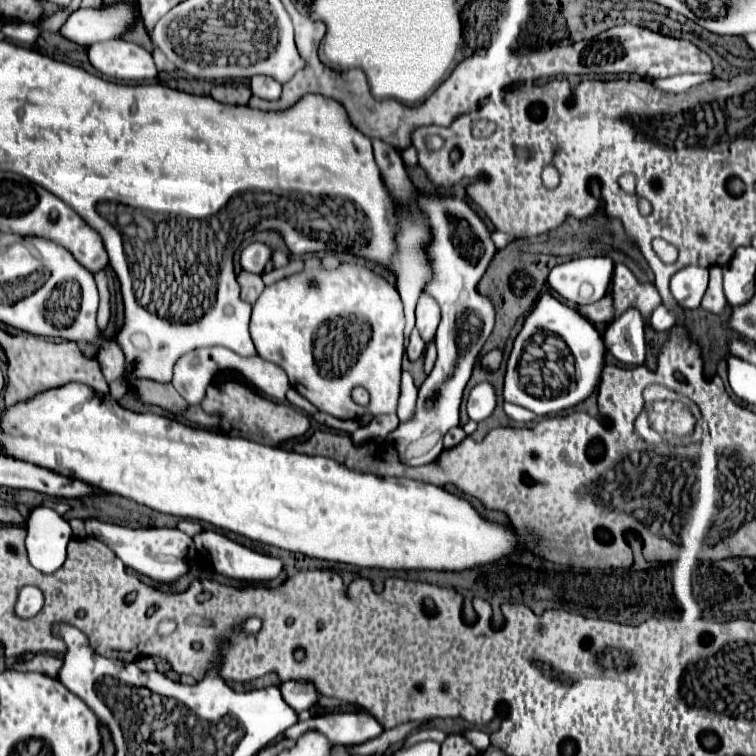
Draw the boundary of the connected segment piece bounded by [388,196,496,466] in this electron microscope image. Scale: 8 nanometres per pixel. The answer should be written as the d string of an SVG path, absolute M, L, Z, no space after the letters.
M422 196L420 200L420 206L428 216L426 222L434 234L434 242L428 248L434 262L434 280L426 286L426 292L438 300L442 308L442 320L436 332L438 360L434 370L420 386L416 414L410 422L402 422L388 436L388 440L400 452L400 460L408 466L430 464L444 450L440 440L450 428L460 424L460 402L472 374L476 354L482 350L482 344L488 340L494 328L494 304L490 298L478 294L476 288L496 252L488 228L464 200L432 196Z

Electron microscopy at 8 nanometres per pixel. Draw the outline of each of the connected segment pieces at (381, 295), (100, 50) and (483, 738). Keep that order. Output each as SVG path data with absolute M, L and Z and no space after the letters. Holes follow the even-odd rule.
M308 258L304 260L304 270L294 274L294 276L288 276L284 280L278 280L274 282L272 286L266 286L264 292L260 294L260 298L256 300L254 304L254 310L252 310L252 322L250 322L250 334L252 334L252 340L254 340L254 346L260 354L260 358L268 360L268 362L274 362L276 366L280 366L288 378L290 378L290 384L292 388L296 388L304 398L308 398L320 412L326 412L330 416L336 416L336 418L342 418L342 420L360 420L364 414L372 414L372 416L380 416L380 414L396 414L396 408L398 408L398 398L400 398L400 374L402 374L402 356L404 356L404 310L402 310L402 300L400 300L400 294L398 290L386 280L382 278L380 274L376 274L372 268L364 266L364 264L356 264L356 262L344 262L340 264L338 268L334 270L326 270L322 266L322 260L320 258ZM316 280L318 288L314 288L310 282ZM356 386L362 386L368 390L370 394L370 406L358 406L354 400L352 400L352 390Z
M124 40L92 44L90 64L104 76L118 80L152 80L158 76L152 54L142 46Z
M470 730L470 732L466 732L464 734L480 752L484 752L488 746L490 746L490 738L488 738L488 734L484 734L484 732L480 732L480 730Z

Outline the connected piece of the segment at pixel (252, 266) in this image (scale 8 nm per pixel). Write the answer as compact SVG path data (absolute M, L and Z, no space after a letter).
M252 242L250 246L246 246L240 254L240 264L244 270L254 272L254 274L262 274L268 260L272 258L272 250L262 244L262 242Z

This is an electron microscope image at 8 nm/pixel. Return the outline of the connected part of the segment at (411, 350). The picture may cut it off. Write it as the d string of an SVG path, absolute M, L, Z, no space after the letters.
M416 328L412 330L412 336L410 336L410 342L408 342L406 352L408 352L408 358L410 358L412 362L418 360L418 358L422 356L422 352L424 352L424 342L422 342L422 336L418 334Z

